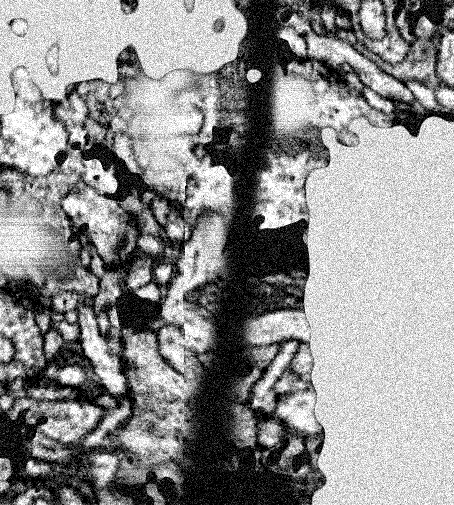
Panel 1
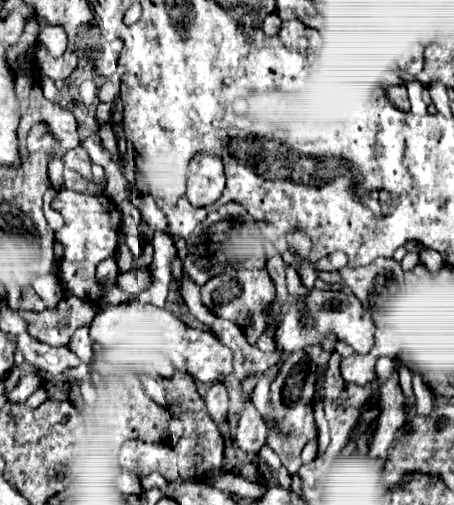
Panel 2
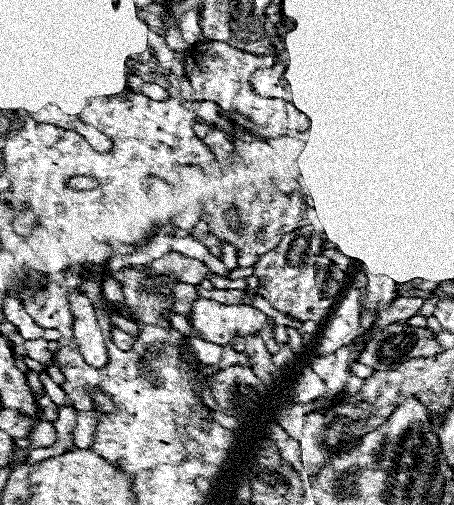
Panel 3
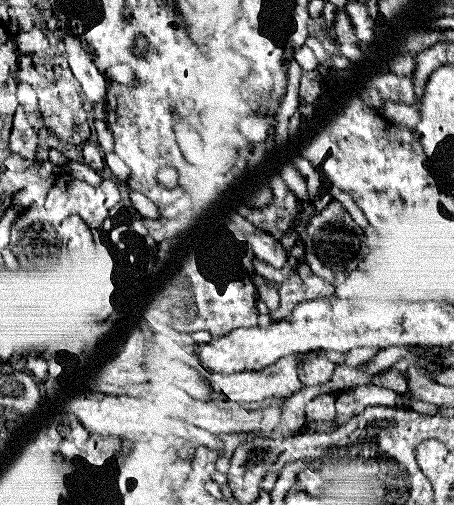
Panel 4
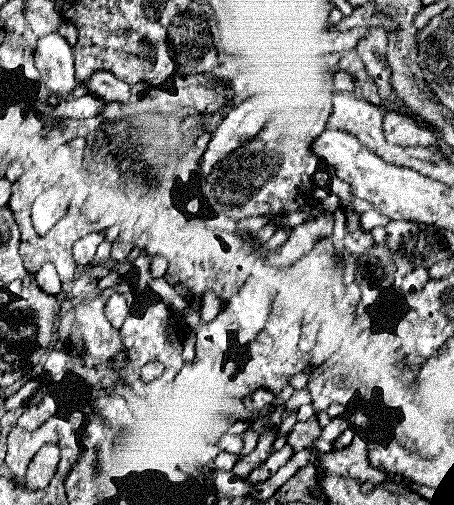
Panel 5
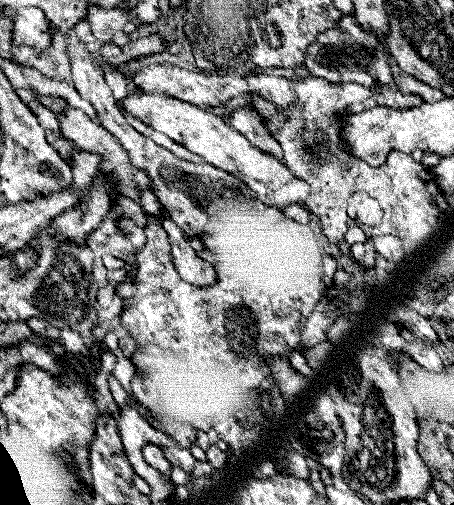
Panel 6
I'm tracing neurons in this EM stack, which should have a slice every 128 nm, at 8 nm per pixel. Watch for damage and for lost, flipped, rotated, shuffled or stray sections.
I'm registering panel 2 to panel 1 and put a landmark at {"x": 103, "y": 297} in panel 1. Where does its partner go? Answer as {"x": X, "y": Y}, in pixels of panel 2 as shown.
{"x": 75, "y": 294}

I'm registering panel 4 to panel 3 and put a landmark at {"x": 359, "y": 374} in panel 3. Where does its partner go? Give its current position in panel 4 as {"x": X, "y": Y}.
{"x": 280, "y": 396}

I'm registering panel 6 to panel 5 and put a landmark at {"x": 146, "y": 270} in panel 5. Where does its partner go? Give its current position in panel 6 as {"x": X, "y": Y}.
{"x": 328, "y": 288}

